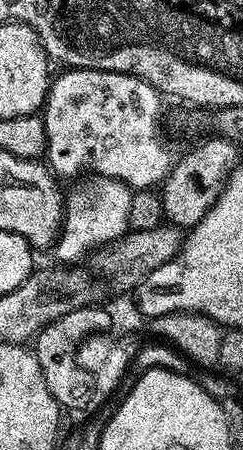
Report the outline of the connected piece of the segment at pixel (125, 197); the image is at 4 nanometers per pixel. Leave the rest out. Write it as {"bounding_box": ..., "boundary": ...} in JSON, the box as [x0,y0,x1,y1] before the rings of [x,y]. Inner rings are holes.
{"bounding_box":[55,176,134,264],"boundary":[[[89,176],[68,203],[65,221],[61,227],[61,237],[55,243],[58,263],[73,264],[91,246],[99,248],[104,244],[116,241],[130,229],[129,213],[133,210],[134,191],[125,182],[117,178]]]}

